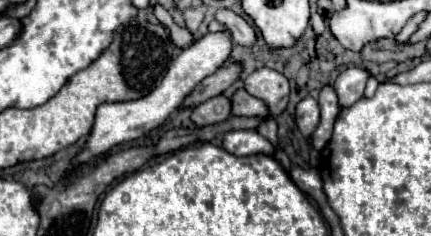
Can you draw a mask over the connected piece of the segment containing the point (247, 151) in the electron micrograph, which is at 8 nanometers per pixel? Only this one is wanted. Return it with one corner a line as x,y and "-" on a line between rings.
228,131
222,139
222,147
236,157
260,155
260,153
274,155
274,147
258,131

